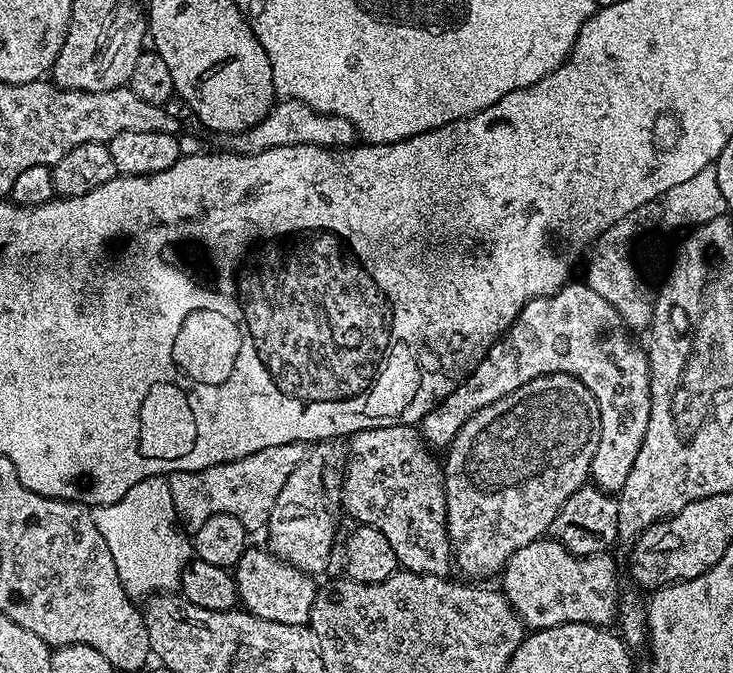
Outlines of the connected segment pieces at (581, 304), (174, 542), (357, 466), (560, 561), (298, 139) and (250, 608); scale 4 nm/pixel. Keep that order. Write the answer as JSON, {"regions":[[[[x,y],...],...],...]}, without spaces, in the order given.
{"regions":[[[[569,282],[565,284],[564,287],[558,289],[553,296],[539,296],[538,298],[529,300],[526,307],[518,314],[518,318],[511,324],[511,326],[509,326],[507,332],[505,332],[499,340],[492,343],[487,354],[485,354],[478,362],[476,369],[473,370],[446,399],[441,400],[435,408],[432,408],[425,414],[422,421],[423,439],[427,441],[433,449],[440,447],[440,449],[443,449],[445,446],[451,444],[452,440],[458,434],[460,427],[468,421],[469,417],[472,416],[473,412],[475,412],[477,408],[484,408],[489,404],[490,395],[488,396],[488,392],[492,392],[491,394],[513,392],[514,390],[518,390],[526,382],[530,382],[539,376],[548,376],[551,372],[565,372],[568,376],[573,376],[574,378],[581,380],[581,382],[586,386],[586,390],[590,390],[590,394],[594,394],[596,405],[600,411],[600,433],[598,434],[598,448],[594,450],[594,458],[592,459],[592,470],[590,473],[591,483],[596,485],[597,488],[603,489],[607,493],[619,493],[620,488],[626,482],[626,474],[630,474],[630,466],[634,466],[634,458],[638,456],[638,450],[644,441],[646,422],[650,420],[650,374],[648,373],[648,353],[643,347],[641,347],[641,345],[639,348],[631,338],[633,339],[633,337],[625,331],[624,322],[620,319],[618,310],[614,310],[614,306],[610,306],[610,302],[606,302],[606,298],[602,298],[602,294],[598,294],[594,291],[587,282],[580,282],[580,284]]],[[[151,476],[130,486],[118,502],[99,505],[94,515],[98,534],[106,538],[110,558],[114,558],[118,578],[129,596],[148,598],[153,594],[168,594],[179,589],[180,575],[194,549],[178,523],[174,498],[170,498],[170,486],[165,477]]],[[[407,424],[363,428],[347,437],[342,508],[356,524],[369,524],[386,534],[401,569],[447,577],[454,561],[448,542],[444,473],[441,461],[431,454],[421,433]]],[[[541,538],[522,546],[504,564],[502,578],[504,597],[511,602],[512,609],[524,623],[525,629],[553,628],[559,624],[594,624],[608,626],[618,616],[616,596],[616,564],[608,554],[576,556],[566,546],[553,538]]],[[[280,98],[269,108],[262,122],[258,122],[254,127],[247,128],[239,134],[229,135],[227,140],[227,147],[231,151],[251,154],[278,146],[294,146],[295,144],[313,144],[323,148],[347,148],[357,143],[358,133],[353,124],[346,122],[346,118],[318,112],[297,100]]],[[[245,547],[242,558],[234,566],[236,595],[243,611],[266,622],[282,622],[282,626],[304,626],[310,618],[314,598],[318,591],[309,573],[279,560],[267,547]]]]}

